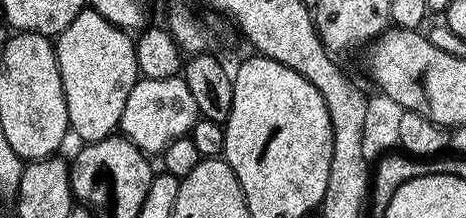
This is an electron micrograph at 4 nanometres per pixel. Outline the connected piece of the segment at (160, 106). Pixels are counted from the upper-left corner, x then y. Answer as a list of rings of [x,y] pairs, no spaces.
[[[178,76],[167,80],[141,78],[135,84],[135,88],[131,88],[131,96],[127,96],[127,104],[123,104],[119,130],[146,156],[157,156],[167,148],[171,140],[186,137],[198,121],[195,96],[191,96],[191,88],[187,88],[184,77]]]

